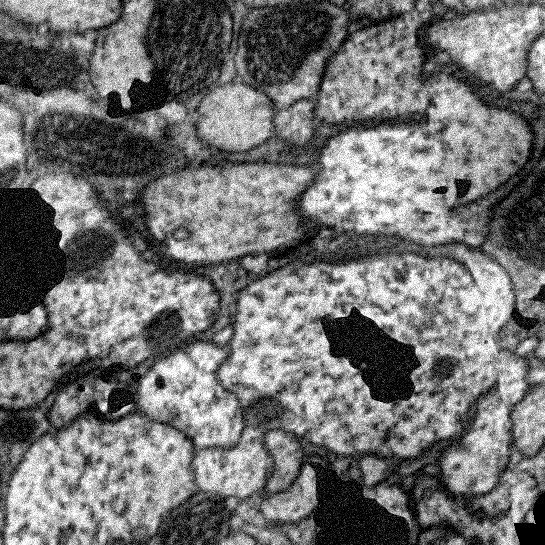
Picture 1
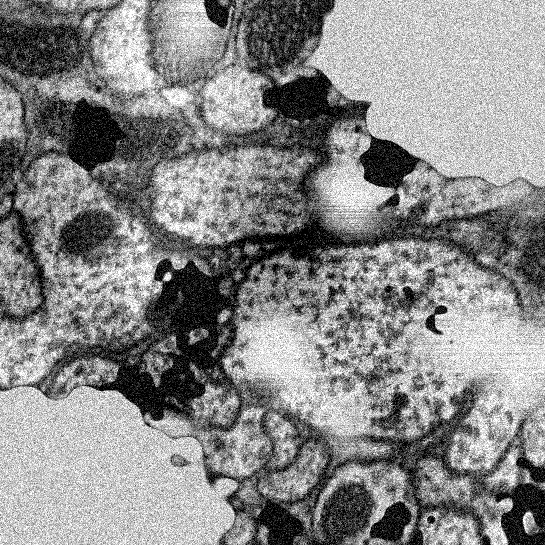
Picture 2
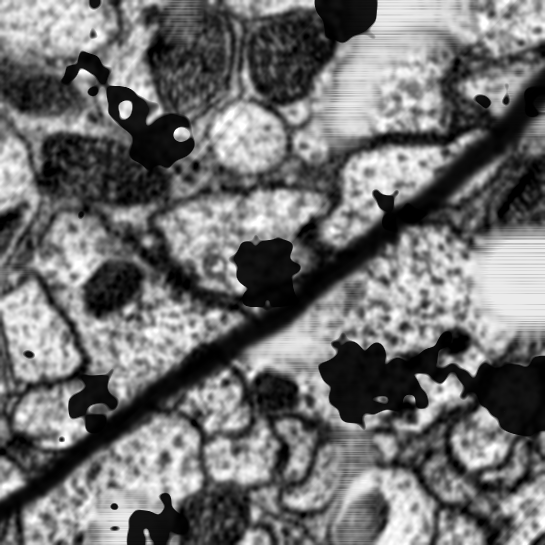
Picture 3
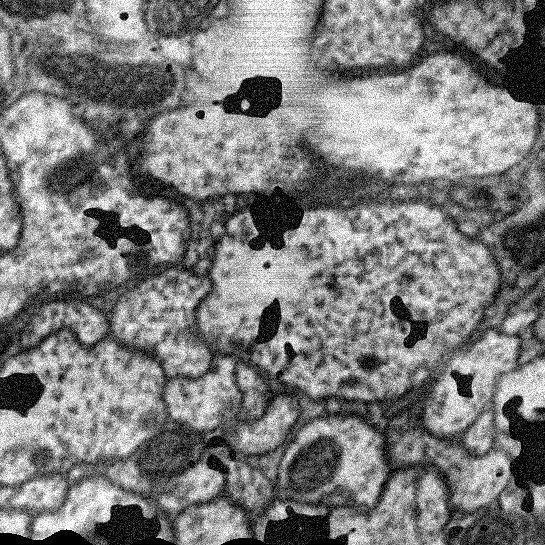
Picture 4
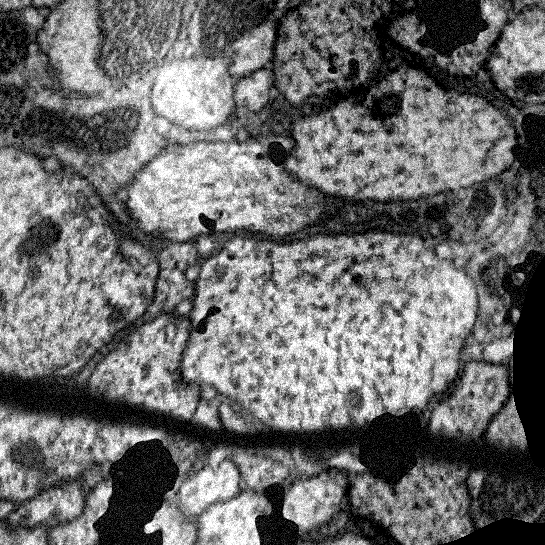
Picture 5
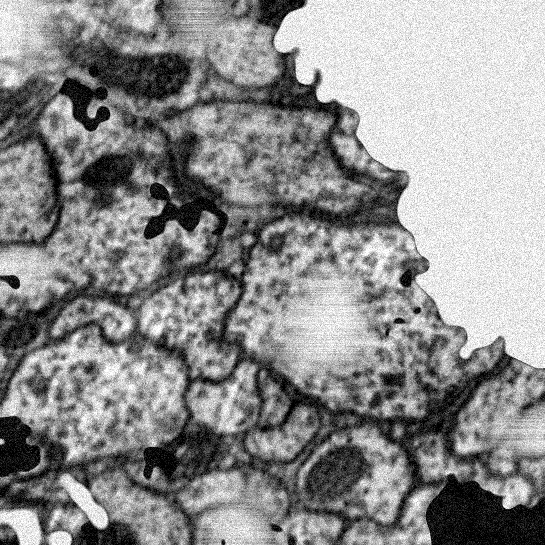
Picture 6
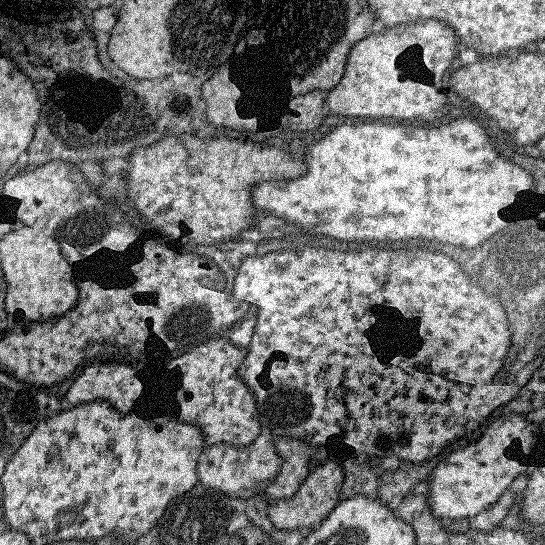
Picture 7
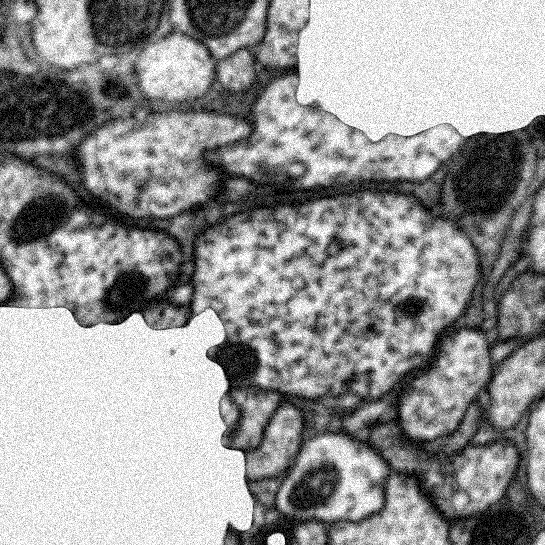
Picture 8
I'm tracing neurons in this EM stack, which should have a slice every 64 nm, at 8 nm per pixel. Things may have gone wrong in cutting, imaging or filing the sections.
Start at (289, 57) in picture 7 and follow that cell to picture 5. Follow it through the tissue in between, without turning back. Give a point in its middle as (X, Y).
(238, 18)

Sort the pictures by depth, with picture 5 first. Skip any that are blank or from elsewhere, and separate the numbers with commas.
5, 6, 4, 2, 1, 3, 8, 7

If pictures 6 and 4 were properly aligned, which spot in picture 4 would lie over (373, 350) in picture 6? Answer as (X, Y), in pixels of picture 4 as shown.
(350, 333)

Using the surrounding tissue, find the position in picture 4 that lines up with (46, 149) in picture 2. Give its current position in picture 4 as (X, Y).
(28, 93)

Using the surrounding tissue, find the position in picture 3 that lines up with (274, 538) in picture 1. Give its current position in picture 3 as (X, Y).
(298, 524)

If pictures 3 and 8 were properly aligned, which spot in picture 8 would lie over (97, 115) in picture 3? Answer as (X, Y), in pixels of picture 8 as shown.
(38, 52)

